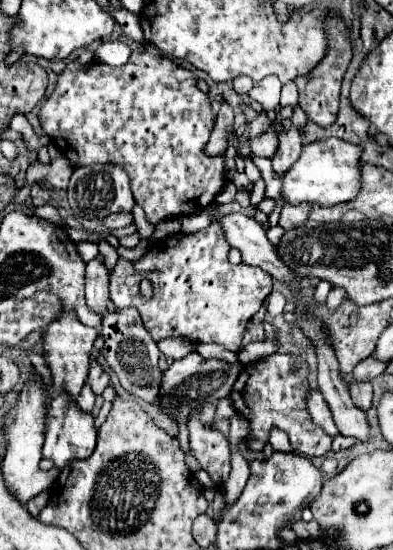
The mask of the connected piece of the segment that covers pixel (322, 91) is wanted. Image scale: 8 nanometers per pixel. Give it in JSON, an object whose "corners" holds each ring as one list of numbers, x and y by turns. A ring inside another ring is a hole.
{"corners":[[325,18,323,20,323,30,327,36,327,52,325,60,319,62,319,66,309,74,309,80,305,88,299,90,299,106,307,112,309,120,317,122,319,126,329,126,333,124,337,110,339,110,339,90,341,90,341,80,343,74,351,62,351,44,349,44,349,32,347,26,341,18]]}

